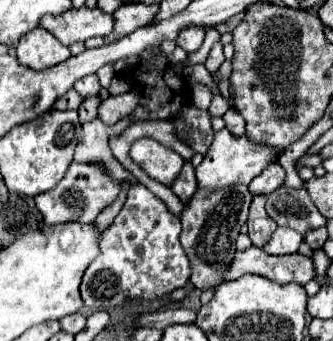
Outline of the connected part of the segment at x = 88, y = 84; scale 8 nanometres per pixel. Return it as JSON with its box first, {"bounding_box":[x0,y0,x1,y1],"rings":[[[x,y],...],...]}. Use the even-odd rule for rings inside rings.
{"bounding_box":[73,74,101,100],"rings":[[[89,74],[89,76],[81,78],[81,80],[77,80],[77,84],[75,84],[73,88],[77,90],[77,94],[79,94],[83,100],[87,100],[87,98],[91,98],[91,96],[97,96],[99,90],[101,90],[99,80],[97,80],[95,74]]]}

